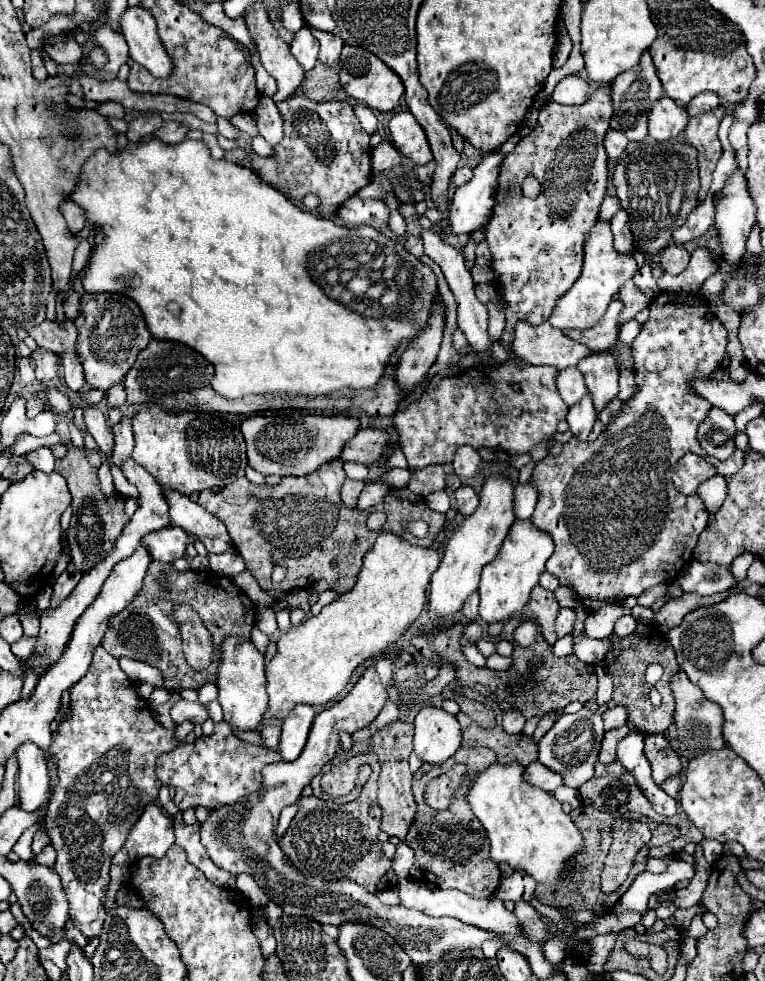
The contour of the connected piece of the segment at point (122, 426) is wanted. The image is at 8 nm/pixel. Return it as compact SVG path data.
M123 417L115 427L113 427L113 435L115 435L115 449L113 449L113 463L121 469L123 461L131 457L133 453L133 429L131 429L131 417Z

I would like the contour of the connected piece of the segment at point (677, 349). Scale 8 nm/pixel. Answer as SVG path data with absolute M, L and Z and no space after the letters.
M657 297L649 311L651 315L647 323L631 345L637 383L633 401L623 405L623 411L613 417L596 441L579 443L573 437L563 445L557 457L545 457L539 461L531 475L531 485L539 495L531 523L541 531L547 531L555 543L555 551L547 559L545 569L553 573L561 585L571 587L581 601L593 599L595 603L585 603L589 611L595 611L603 603L619 603L619 599L629 595L639 597L657 583L675 581L679 575L677 571L691 563L697 537L709 521L699 495L683 495L673 489L671 473L677 459L687 451L701 457L707 455L697 441L697 427L707 411L711 411L711 405L691 391L691 383L693 379L713 379L713 373L721 369L729 333L711 313L705 299L689 303L687 297Z

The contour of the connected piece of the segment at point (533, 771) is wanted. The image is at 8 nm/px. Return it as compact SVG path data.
M533 761L533 763L529 763L529 765L525 767L523 779L525 779L527 785L539 787L539 789L543 789L543 791L547 791L547 793L553 793L553 791L563 783L563 779L561 779L557 773L549 771L549 769L543 767L539 761Z

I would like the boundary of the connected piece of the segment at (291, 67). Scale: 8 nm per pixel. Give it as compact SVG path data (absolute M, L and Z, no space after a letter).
M263 3L251 5L243 13L243 17L247 21L249 33L253 35L255 43L257 43L263 67L277 81L277 93L275 93L273 101L279 103L279 101L289 99L303 83L303 75L305 75L303 67L291 55L289 45L277 35L277 31L269 23Z

